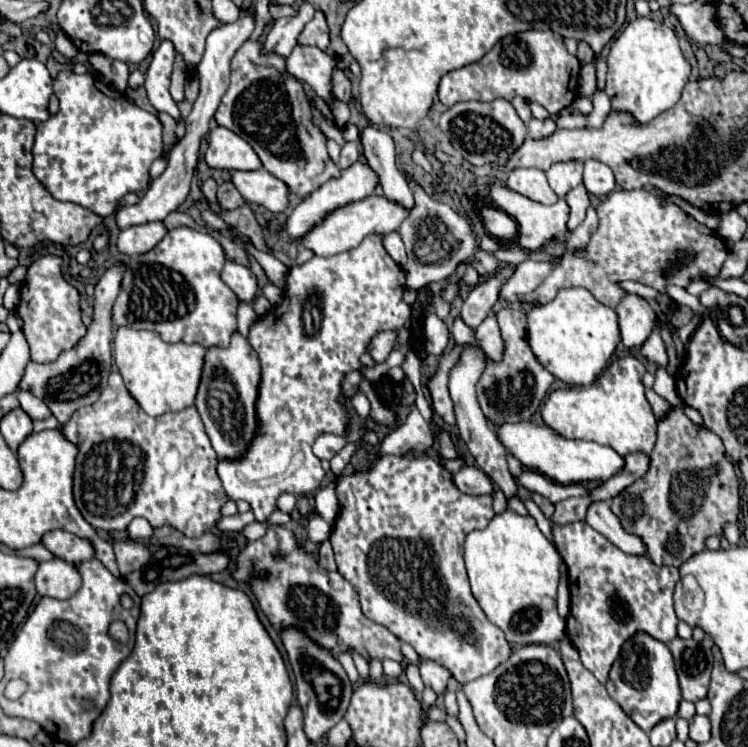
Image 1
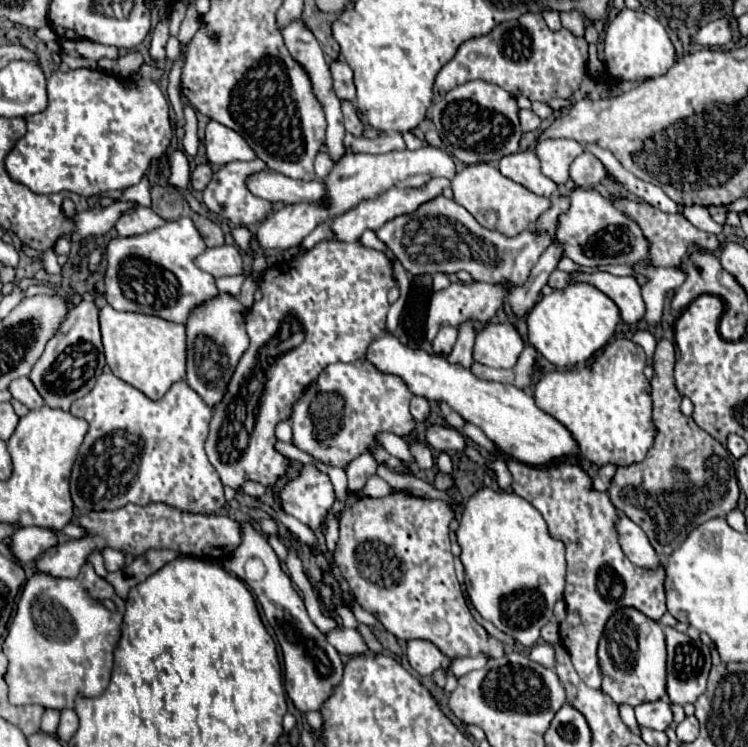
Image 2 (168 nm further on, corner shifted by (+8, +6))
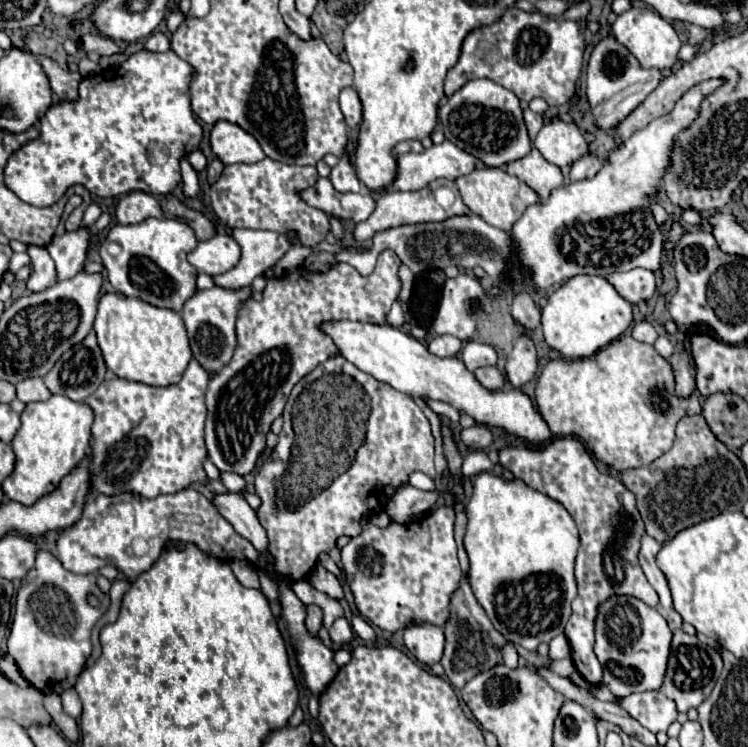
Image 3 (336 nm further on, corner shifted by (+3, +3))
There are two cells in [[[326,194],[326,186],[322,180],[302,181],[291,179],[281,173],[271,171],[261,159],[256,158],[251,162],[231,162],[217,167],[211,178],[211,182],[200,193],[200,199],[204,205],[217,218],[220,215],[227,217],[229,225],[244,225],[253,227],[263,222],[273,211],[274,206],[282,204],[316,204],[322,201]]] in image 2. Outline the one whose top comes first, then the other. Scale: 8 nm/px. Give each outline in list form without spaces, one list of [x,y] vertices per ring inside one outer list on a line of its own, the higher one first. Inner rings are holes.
[[[256,158],[251,162],[231,162],[227,165],[217,167],[211,178],[211,182],[200,193],[200,199],[204,205],[211,211],[217,218],[220,215],[227,217],[229,225],[237,226],[244,225],[245,227],[253,227],[263,222],[264,219],[273,211],[274,205],[266,199],[255,197],[246,187],[246,178],[253,173],[267,169],[265,163],[261,159]]]
[[[268,168],[247,176],[246,187],[255,197],[266,199],[274,206],[316,204],[326,194],[326,186],[322,180],[295,180]]]

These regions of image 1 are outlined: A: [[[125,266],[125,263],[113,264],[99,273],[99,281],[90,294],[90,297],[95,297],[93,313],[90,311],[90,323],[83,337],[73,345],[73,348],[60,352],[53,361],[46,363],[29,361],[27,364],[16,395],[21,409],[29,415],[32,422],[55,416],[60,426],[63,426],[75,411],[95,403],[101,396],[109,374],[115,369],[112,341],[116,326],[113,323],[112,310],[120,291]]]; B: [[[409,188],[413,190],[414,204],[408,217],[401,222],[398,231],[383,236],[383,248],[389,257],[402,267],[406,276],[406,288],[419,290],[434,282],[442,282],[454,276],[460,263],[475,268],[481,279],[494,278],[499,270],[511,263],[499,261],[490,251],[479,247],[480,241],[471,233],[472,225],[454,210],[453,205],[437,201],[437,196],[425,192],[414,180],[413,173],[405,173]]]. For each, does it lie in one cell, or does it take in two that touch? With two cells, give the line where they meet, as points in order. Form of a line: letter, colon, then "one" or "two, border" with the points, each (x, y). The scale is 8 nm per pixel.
A: two, border (18, 390), (22, 388), (32, 392), (43, 401), (52, 415)
B: two, border (398, 231), (406, 256), (402, 268)

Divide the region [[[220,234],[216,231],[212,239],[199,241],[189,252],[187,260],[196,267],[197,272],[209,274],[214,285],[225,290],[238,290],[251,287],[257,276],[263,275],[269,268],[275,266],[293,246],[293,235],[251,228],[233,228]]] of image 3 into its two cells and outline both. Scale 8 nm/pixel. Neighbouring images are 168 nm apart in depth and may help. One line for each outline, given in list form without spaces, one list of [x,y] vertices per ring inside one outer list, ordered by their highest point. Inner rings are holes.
[[[233,228],[229,231],[232,238],[236,240],[241,248],[240,261],[234,268],[224,272],[224,274],[212,276],[214,285],[225,290],[238,290],[240,288],[251,287],[253,280],[257,276],[263,275],[269,268],[275,266],[293,246],[291,244],[293,235],[271,232],[271,230],[259,230],[251,228]]]
[[[216,231],[212,239],[199,241],[189,252],[187,260],[197,272],[205,272],[211,277],[224,274],[240,261],[241,248],[229,231]]]

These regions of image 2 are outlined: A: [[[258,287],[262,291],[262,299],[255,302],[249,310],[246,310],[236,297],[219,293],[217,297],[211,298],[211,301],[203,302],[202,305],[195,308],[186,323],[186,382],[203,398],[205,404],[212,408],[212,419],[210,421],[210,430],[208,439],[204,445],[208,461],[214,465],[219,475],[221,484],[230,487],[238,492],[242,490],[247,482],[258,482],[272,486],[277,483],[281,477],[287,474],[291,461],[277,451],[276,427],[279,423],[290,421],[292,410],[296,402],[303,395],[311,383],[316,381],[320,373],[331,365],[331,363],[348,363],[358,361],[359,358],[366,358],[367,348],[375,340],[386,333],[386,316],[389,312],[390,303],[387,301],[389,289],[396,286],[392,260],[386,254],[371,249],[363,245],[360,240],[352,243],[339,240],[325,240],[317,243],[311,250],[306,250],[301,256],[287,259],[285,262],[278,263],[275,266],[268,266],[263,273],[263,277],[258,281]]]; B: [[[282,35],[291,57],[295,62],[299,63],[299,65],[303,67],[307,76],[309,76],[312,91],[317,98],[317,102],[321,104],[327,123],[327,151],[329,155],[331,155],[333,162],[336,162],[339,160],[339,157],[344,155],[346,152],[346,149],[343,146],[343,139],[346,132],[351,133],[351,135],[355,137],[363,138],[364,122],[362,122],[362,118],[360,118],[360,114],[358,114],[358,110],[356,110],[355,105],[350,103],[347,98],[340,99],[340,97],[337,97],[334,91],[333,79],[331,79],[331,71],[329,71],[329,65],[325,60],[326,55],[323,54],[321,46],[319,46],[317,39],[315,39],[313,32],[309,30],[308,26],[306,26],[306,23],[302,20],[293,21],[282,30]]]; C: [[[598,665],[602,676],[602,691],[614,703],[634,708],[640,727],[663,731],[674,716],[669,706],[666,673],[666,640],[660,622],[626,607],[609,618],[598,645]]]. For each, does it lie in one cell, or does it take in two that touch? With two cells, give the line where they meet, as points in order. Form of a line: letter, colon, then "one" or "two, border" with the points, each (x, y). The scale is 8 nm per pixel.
A: two, border (246, 310), (243, 314), (243, 327), (249, 343), (231, 373), (222, 399), (212, 408)
B: two, border (343, 99), (341, 101), (341, 111), (345, 132)
C: two, border (667, 700), (643, 701), (633, 707)

